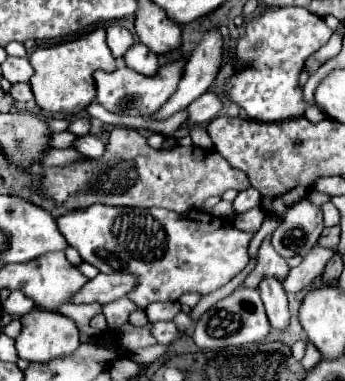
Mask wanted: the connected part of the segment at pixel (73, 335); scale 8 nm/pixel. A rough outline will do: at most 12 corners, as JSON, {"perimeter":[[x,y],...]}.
{"perimeter":[[22,316],[18,358],[50,362],[80,346],[74,320]]}

